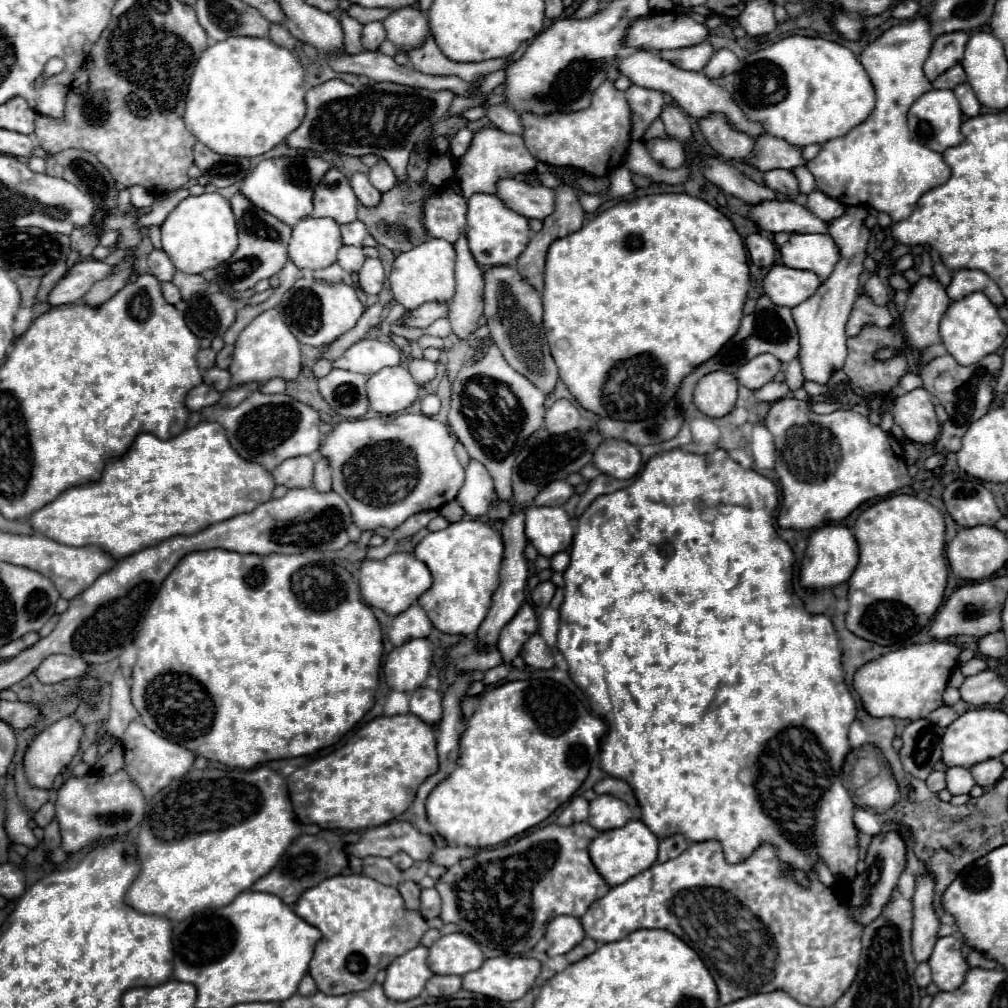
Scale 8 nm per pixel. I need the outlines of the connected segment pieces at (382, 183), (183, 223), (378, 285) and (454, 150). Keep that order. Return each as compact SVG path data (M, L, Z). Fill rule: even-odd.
M379 160L375 166L369 168L369 182L379 190L379 192L387 192L389 188L393 188L393 184L397 182L393 170L389 168L389 164L385 160Z
M217 192L181 200L161 224L161 242L175 268L185 274L201 274L203 270L217 268L237 250L237 224L229 200Z
M367 258L359 270L359 282L365 294L379 294L385 282L385 270L379 258Z
M461 128L451 140L449 140L449 150L451 150L451 154L455 156L455 158L459 158L459 156L463 156L465 154L465 148L469 148L469 140L471 140L471 130L467 130L467 128Z

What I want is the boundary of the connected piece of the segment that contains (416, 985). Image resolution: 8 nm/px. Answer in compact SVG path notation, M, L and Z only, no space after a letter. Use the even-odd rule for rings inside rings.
M419 944L389 964L383 990L391 1000L403 1002L421 994L427 980L433 976L427 966L427 954L429 950Z

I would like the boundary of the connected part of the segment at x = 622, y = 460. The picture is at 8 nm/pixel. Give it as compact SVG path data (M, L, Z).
M605 440L593 456L593 464L615 478L633 478L641 468L641 452L625 440Z

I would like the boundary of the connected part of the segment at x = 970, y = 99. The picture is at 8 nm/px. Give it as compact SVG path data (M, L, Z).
M967 82L959 84L957 88L953 88L953 92L955 92L955 96L957 96L957 100L959 100L961 110L963 110L965 116L977 116L979 114L981 104L975 98L975 94L973 94L973 90L971 90L971 86Z

